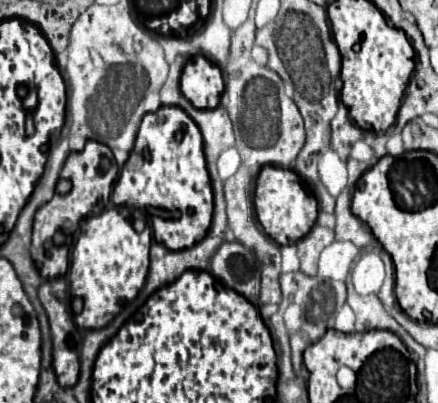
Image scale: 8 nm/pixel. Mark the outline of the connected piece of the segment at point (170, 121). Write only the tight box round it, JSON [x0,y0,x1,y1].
[113,106,213,250]

